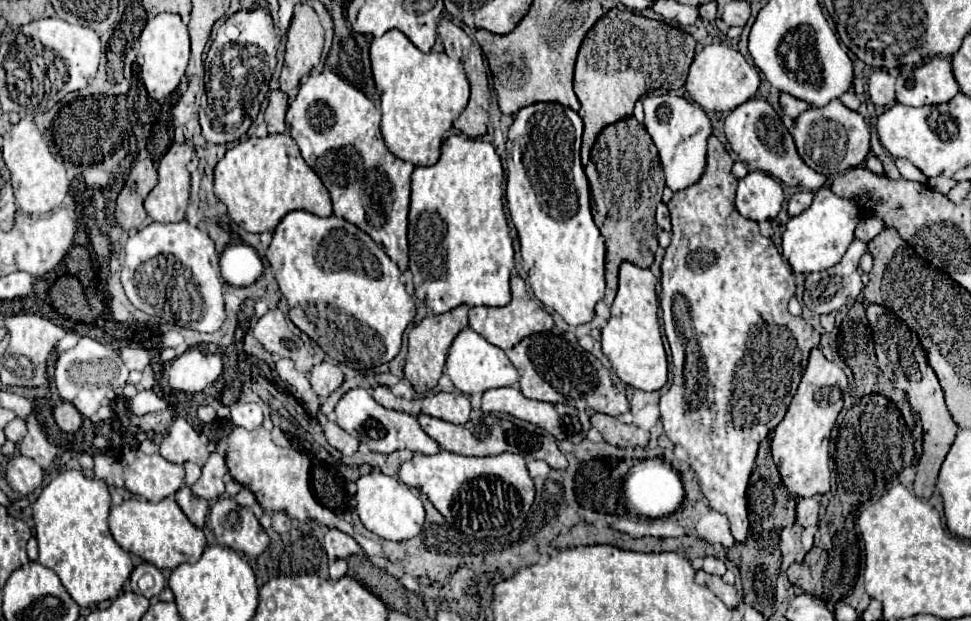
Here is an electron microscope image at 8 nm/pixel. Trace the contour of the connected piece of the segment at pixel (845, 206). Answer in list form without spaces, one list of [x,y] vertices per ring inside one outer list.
[[[821,187],[819,191],[815,191],[811,207],[805,209],[801,215],[789,219],[783,231],[783,255],[787,257],[795,273],[825,271],[841,261],[847,247],[855,239],[853,233],[859,221],[861,213],[853,201],[835,195],[829,187]]]

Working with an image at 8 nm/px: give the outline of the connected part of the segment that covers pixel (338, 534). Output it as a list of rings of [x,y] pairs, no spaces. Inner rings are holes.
[[[329,529],[329,533],[323,539],[323,547],[325,547],[329,559],[347,559],[347,557],[363,551],[351,535],[347,535],[339,529]]]

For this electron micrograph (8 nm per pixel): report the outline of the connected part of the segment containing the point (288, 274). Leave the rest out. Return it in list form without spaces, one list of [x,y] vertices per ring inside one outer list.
[[[291,211],[273,231],[273,241],[265,257],[271,263],[279,289],[289,303],[289,319],[333,361],[361,373],[381,363],[389,363],[399,353],[403,331],[415,317],[415,303],[399,279],[399,267],[365,231],[335,215],[317,217],[307,211]]]

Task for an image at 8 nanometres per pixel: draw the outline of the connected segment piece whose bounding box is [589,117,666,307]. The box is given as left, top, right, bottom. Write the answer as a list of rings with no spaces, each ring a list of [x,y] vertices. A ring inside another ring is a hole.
[[[635,117],[623,119],[619,123],[613,123],[601,131],[597,137],[593,149],[591,149],[591,161],[597,165],[597,173],[603,183],[605,201],[607,201],[607,215],[603,219],[603,225],[597,227],[600,230],[606,245],[605,280],[606,289],[605,305],[611,307],[617,288],[619,265],[623,261],[629,261],[639,267],[651,267],[657,251],[657,223],[655,212],[658,203],[662,201],[662,193],[665,185],[665,177],[659,155],[647,129],[637,123]],[[623,239],[623,241],[613,241]],[[635,239],[645,241],[635,241]]]

